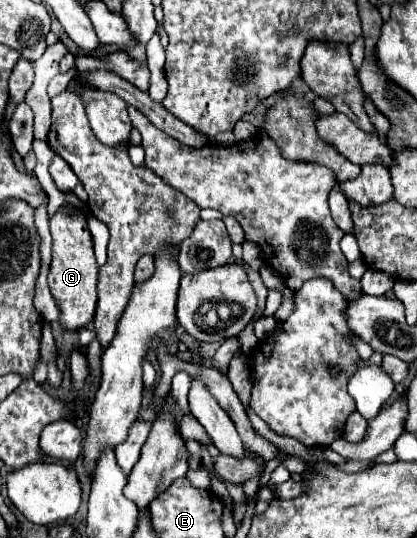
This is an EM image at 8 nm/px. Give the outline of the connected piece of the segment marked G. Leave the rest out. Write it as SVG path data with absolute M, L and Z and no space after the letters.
M63 204L51 216L51 236L53 236L53 262L49 270L49 288L61 308L61 324L69 330L79 330L89 324L95 314L97 304L97 262L93 254L93 240L87 228L87 218L73 206Z

